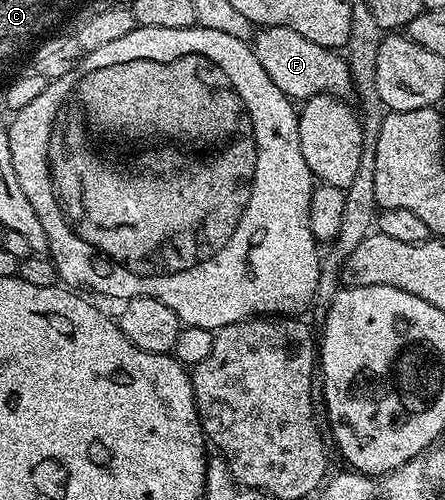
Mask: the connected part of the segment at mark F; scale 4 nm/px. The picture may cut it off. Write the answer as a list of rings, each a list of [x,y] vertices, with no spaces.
[[[266,25],[257,28],[254,33],[254,52],[258,63],[262,63],[262,71],[270,75],[274,87],[278,87],[278,91],[282,91],[293,102],[306,102],[319,93],[344,99],[349,96],[347,93],[353,92],[347,60],[335,49],[310,43],[310,39],[298,35],[298,31],[290,31],[290,27]]]

